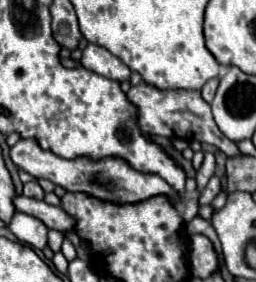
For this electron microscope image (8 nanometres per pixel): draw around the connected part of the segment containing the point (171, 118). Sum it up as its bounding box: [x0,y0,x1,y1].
[128,82,240,156]

